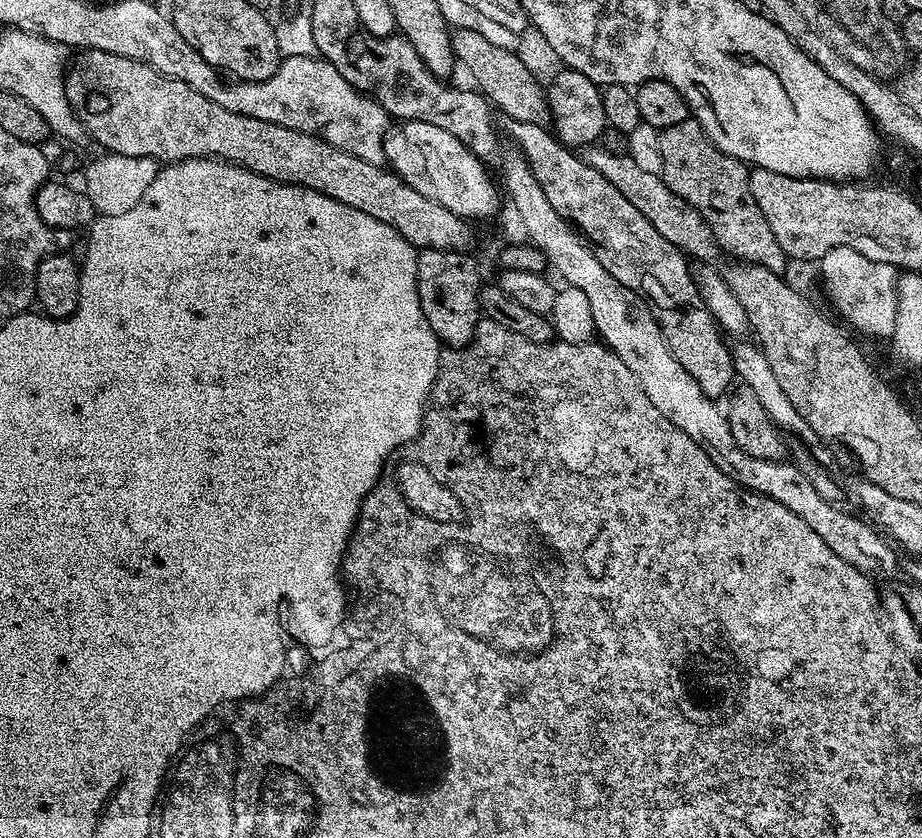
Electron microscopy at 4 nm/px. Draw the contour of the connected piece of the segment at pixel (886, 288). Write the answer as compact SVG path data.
M838 246L830 250L818 261L824 288L832 299L832 304L864 336L884 336L891 338L898 314L896 282L897 265L874 262L853 248Z

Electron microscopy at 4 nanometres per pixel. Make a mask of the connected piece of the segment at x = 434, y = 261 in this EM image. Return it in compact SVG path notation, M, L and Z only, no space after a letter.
M426 248L416 258L416 285L422 314L426 314L426 322L430 322L430 330L434 330L441 345L448 348L466 348L474 338L476 326L482 319L480 310L482 279L480 280L480 272L470 257L468 252L447 252Z

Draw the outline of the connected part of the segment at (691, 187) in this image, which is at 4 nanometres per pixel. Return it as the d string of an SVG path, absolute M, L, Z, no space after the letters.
M695 118L663 129L660 141L664 155L662 175L666 186L690 202L698 214L702 214L721 249L729 252L732 255L729 257L737 261L779 269L779 264L785 263L786 257L770 230L770 222L766 222L758 202L754 202L748 181L749 165L743 160L727 156L713 140L704 135L704 129Z

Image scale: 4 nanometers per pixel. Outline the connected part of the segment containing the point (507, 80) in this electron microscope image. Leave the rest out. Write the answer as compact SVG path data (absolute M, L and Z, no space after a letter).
M460 28L452 32L452 49L462 68L464 64L465 70L476 79L475 87L510 119L517 120L520 124L532 124L531 126L544 126L549 123L545 85L539 84L534 75L526 70L515 51L494 46L473 30Z

